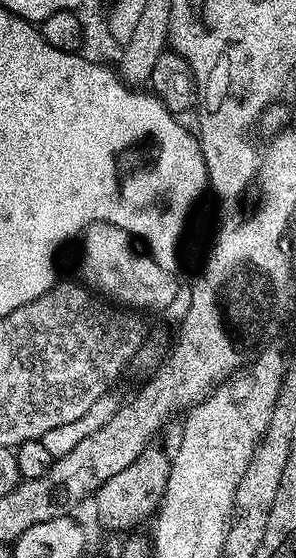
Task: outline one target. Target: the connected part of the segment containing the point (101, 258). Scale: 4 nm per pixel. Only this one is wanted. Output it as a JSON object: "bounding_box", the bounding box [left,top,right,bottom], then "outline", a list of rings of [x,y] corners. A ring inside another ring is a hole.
{"bounding_box":[81,223,180,313],"outline":[[[93,223],[82,232],[81,243],[83,279],[81,282],[91,292],[107,300],[117,301],[138,313],[143,313],[142,311],[162,313],[179,295],[180,287],[174,280],[175,276],[162,268],[145,250],[137,251],[134,248],[135,240],[124,229],[111,223]]]}

